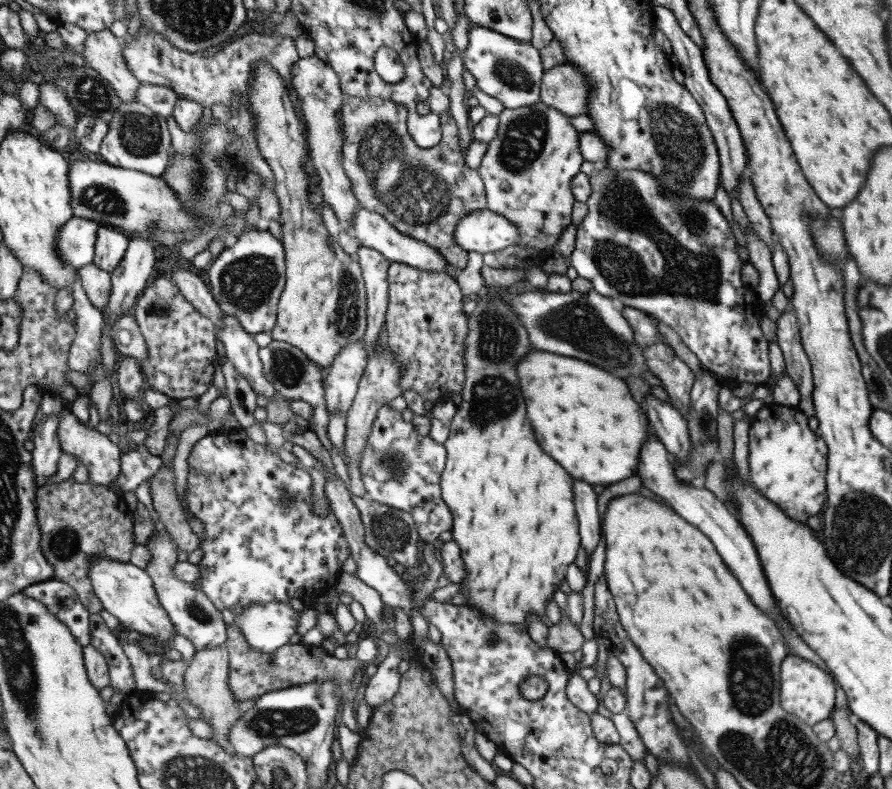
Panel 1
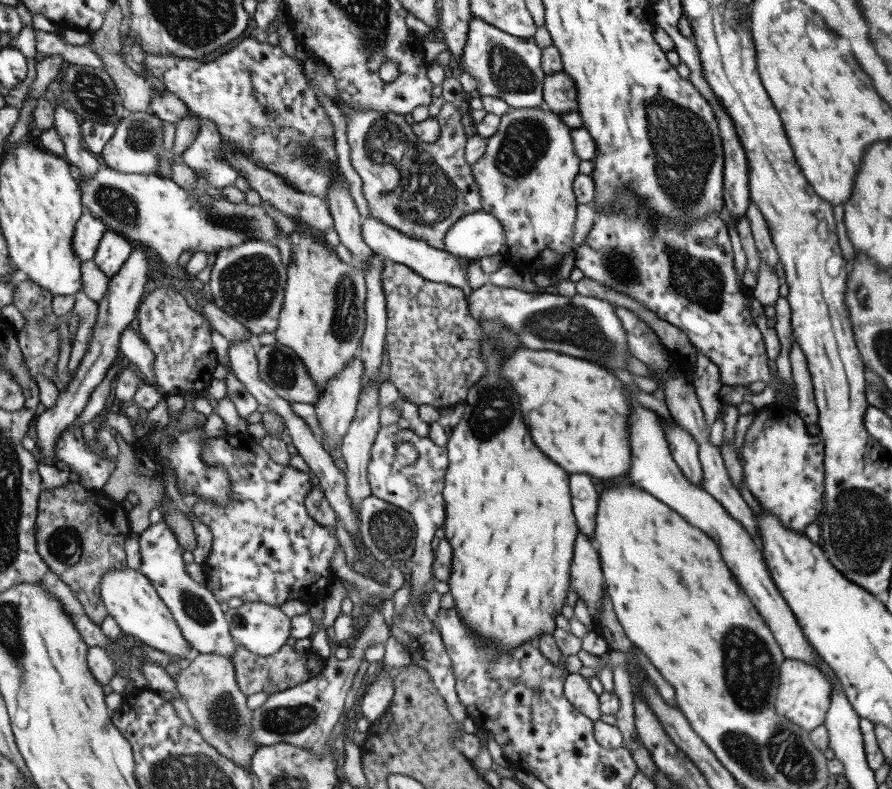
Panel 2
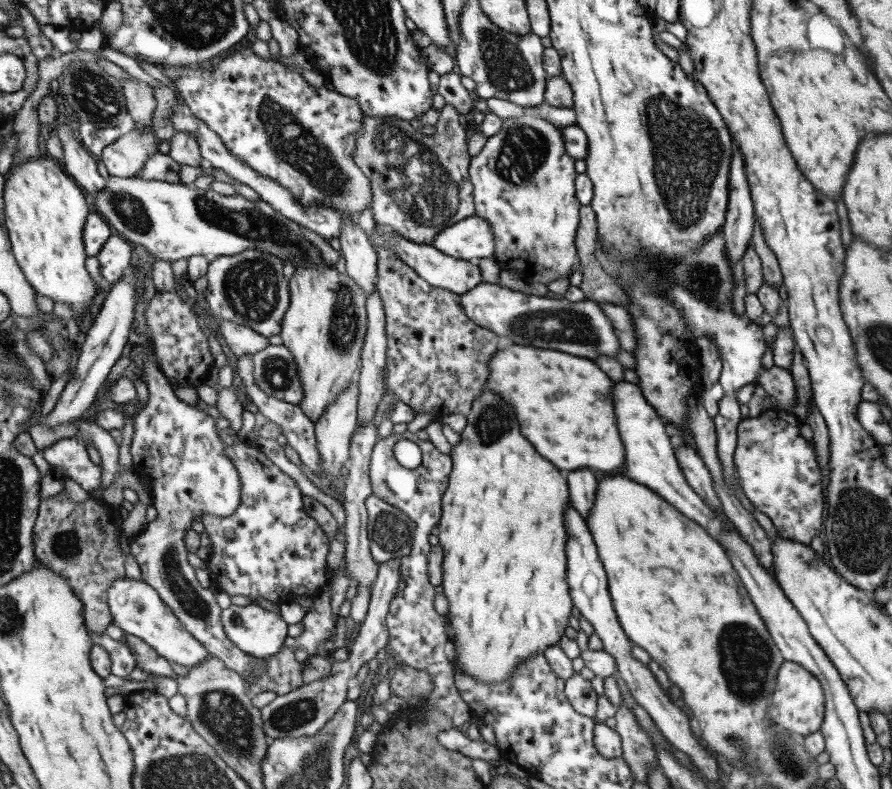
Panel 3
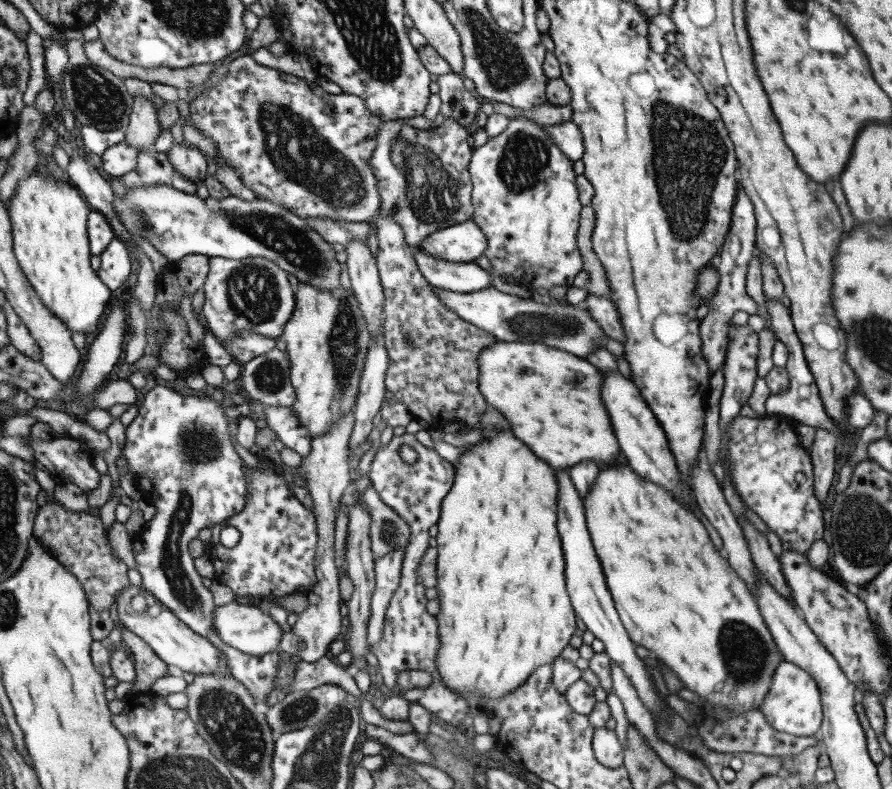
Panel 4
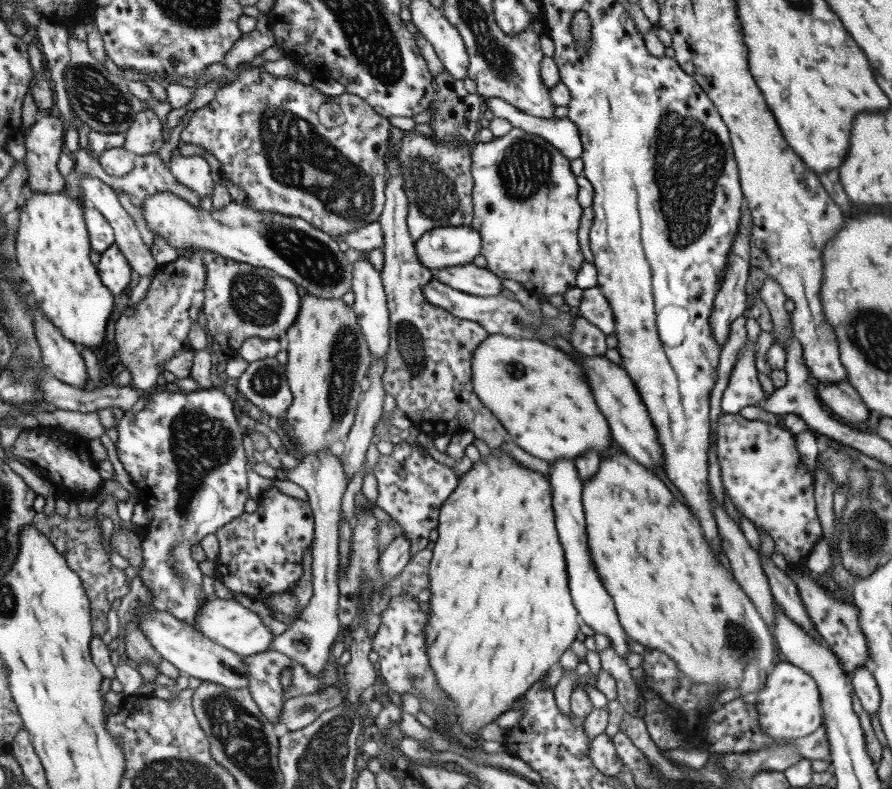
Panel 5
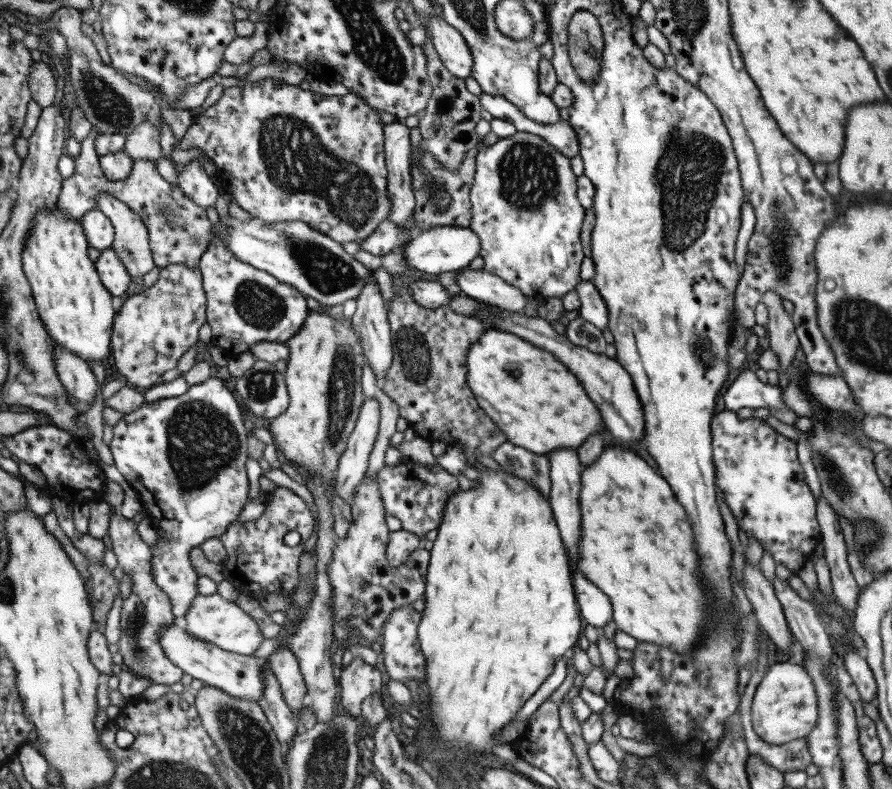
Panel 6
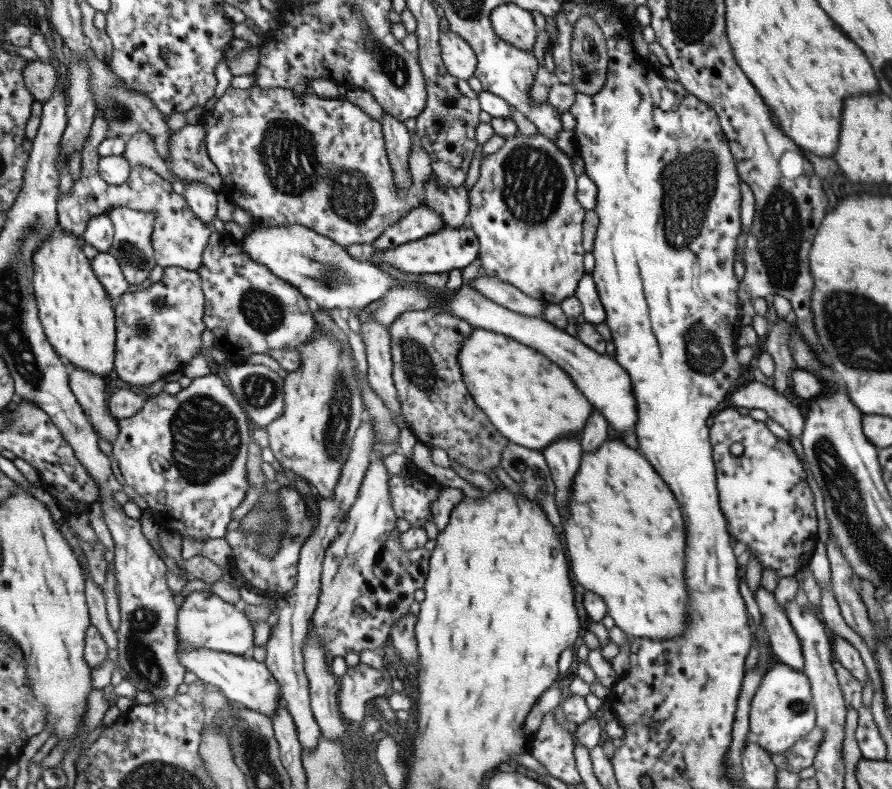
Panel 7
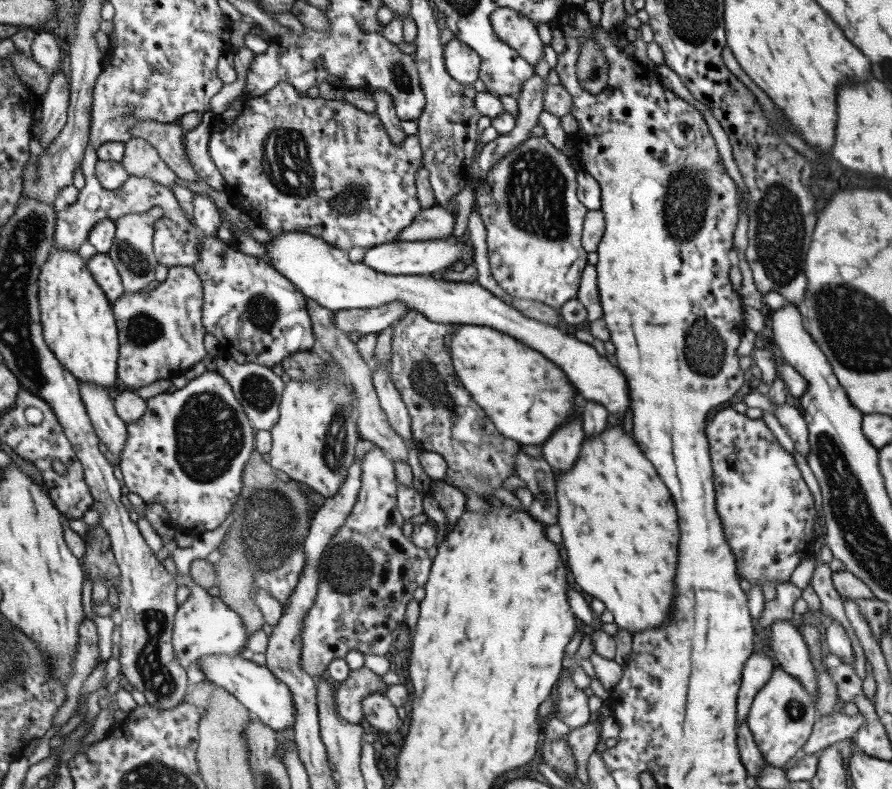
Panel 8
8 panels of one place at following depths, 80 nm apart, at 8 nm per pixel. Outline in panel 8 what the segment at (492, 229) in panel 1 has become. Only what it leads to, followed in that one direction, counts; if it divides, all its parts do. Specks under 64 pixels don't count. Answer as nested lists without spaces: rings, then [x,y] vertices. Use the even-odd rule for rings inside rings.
[[[467,230],[461,237],[450,236],[423,242],[399,242],[371,247],[365,252],[362,262],[374,268],[377,272],[399,275],[435,275],[438,270],[452,266],[457,260],[463,260],[468,265],[472,259],[473,248],[469,241]]]

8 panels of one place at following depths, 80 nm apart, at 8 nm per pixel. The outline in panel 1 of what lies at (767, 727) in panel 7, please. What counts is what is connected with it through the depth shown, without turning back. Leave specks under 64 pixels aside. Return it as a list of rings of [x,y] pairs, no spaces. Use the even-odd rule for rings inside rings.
[[[787,654],[781,662],[779,670],[779,704],[783,710],[796,716],[807,726],[813,726],[822,720],[830,718],[834,708],[834,679],[823,672],[815,664],[797,655]]]

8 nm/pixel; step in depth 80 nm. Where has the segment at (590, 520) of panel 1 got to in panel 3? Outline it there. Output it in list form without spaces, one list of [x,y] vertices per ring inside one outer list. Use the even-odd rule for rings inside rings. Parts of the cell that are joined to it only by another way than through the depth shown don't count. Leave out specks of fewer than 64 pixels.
[[[573,470],[565,472],[565,480],[568,486],[568,498],[572,507],[577,511],[579,516],[583,518],[583,522],[587,524],[587,516],[589,510],[592,509],[595,500],[595,491],[598,476],[593,474],[591,470]]]

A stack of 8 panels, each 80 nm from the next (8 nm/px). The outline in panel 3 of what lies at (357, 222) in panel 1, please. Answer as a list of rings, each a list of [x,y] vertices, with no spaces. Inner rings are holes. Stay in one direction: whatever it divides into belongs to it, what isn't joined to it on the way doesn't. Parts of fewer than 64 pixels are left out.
[[[378,224],[376,225],[376,232],[371,236],[371,240],[373,244],[378,244],[378,249],[381,247],[393,249],[409,266],[414,267],[414,269],[433,286],[446,288],[451,292],[455,292],[455,294],[462,295],[464,292],[467,292],[482,282],[482,276],[479,272],[477,262],[459,260],[454,256],[449,256],[432,244],[419,244],[403,238],[398,233],[388,234],[386,229],[383,229],[383,227]]]

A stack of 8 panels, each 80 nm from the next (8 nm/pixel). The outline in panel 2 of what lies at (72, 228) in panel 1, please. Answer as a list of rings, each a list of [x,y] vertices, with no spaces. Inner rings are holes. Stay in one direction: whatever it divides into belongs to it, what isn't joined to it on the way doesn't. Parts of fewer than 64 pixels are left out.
[[[87,213],[80,218],[74,236],[74,249],[83,262],[96,257],[97,249],[107,231],[103,219]]]

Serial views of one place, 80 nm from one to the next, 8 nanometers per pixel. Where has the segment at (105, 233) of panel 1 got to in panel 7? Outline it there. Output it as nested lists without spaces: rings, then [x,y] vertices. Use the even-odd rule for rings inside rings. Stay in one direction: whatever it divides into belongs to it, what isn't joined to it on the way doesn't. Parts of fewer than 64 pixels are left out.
[[[99,252],[92,260],[95,274],[106,287],[111,298],[120,298],[131,290],[131,284],[127,280],[122,269],[122,263],[109,252]]]

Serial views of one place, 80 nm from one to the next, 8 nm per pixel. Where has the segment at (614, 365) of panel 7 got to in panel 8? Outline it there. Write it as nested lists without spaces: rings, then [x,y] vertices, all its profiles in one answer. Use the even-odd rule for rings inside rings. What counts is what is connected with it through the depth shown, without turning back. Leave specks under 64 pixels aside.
[[[284,232],[280,236],[273,237],[270,241],[271,243],[269,241],[265,242],[264,247],[270,253],[275,268],[283,276],[295,283],[306,298],[309,297],[316,300],[321,306],[334,311],[344,311],[345,309],[379,308],[400,300],[411,311],[422,312],[433,322],[455,322],[459,325],[493,327],[495,330],[503,331],[533,350],[540,352],[547,360],[556,364],[566,374],[569,383],[576,388],[583,398],[595,400],[597,404],[603,405],[603,408],[607,410],[607,414],[613,415],[621,423],[625,417],[625,412],[630,410],[629,392],[625,377],[616,366],[611,365],[605,357],[599,355],[591,345],[576,339],[569,330],[564,331],[555,326],[537,322],[522,315],[519,311],[507,307],[505,303],[478,285],[477,282],[447,281],[439,279],[432,274],[397,276],[396,274],[377,272],[374,268],[367,266],[365,262],[351,262],[347,251],[341,250],[339,247],[333,246],[331,243],[325,242],[322,238],[317,238],[316,235],[308,232]]]

